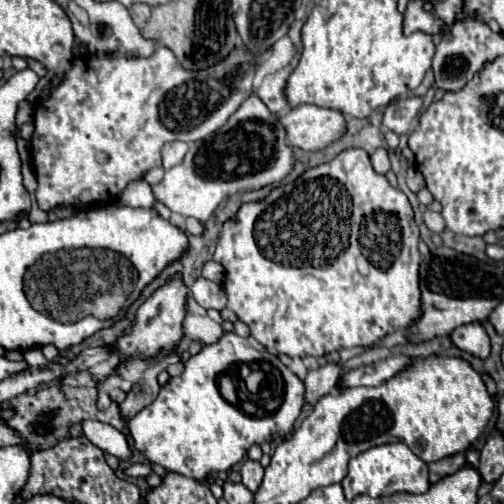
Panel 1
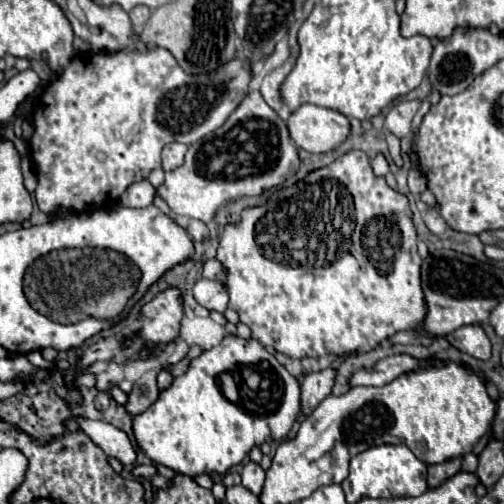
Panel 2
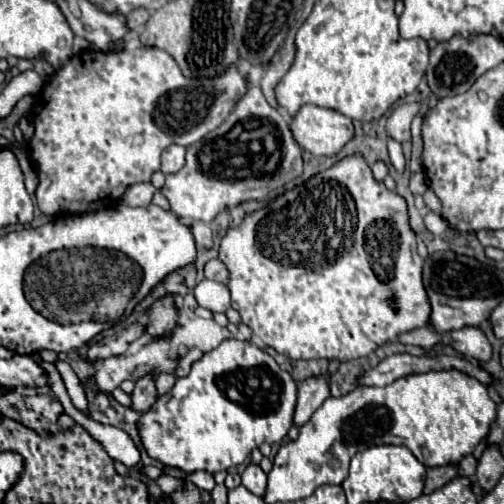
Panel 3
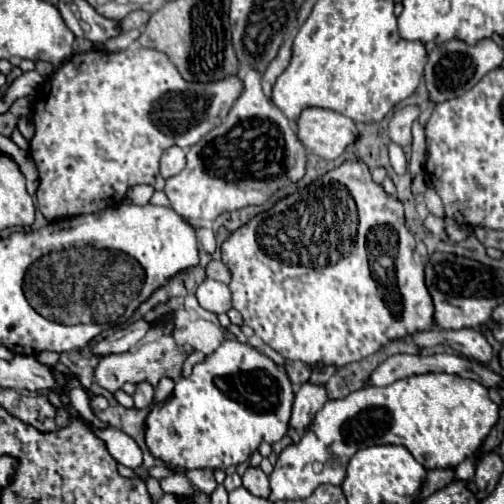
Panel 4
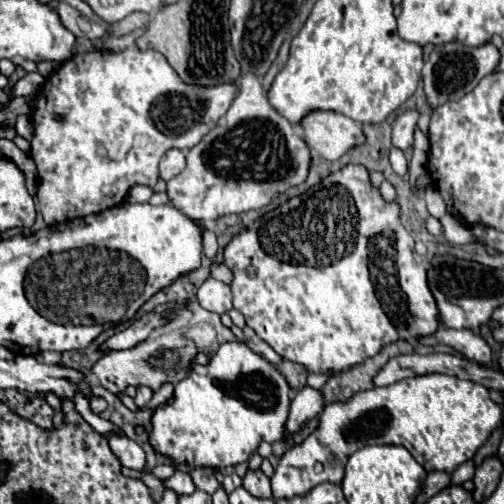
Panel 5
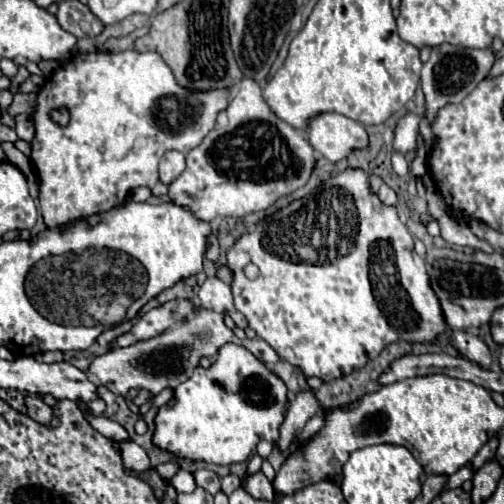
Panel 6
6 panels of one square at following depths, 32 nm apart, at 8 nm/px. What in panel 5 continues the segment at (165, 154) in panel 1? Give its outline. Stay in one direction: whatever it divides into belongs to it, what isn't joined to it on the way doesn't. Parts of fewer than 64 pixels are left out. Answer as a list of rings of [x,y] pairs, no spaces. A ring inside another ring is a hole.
[[[172,148],[172,150],[168,150],[168,152],[162,156],[162,160],[160,160],[160,178],[162,178],[164,182],[172,180],[176,174],[180,174],[180,172],[184,170],[184,166],[186,166],[184,152]]]

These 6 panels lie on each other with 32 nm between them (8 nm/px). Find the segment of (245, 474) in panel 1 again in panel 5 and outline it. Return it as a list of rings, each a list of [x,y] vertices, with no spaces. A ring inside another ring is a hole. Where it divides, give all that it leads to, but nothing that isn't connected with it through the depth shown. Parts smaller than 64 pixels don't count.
[[[248,470],[244,476],[244,488],[256,498],[272,498],[270,480],[264,476],[262,470],[256,470],[256,472]]]

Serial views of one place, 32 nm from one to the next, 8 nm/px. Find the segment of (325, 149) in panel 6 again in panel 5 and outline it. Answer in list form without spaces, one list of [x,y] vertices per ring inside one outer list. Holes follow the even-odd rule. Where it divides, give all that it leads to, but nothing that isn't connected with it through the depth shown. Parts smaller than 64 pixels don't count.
[[[312,112],[302,120],[302,134],[314,154],[326,160],[338,160],[364,140],[360,124],[338,112]]]

